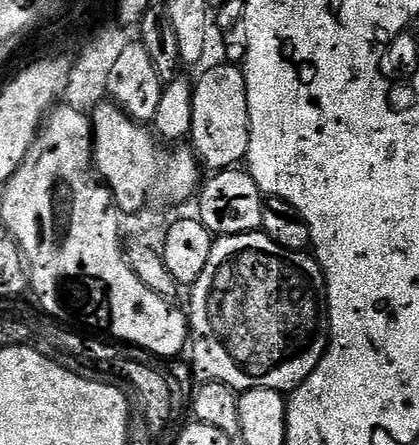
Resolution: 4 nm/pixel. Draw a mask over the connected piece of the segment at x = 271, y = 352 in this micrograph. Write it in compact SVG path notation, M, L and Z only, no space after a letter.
M259 231L256 233L241 233L231 237L218 237L212 247L212 255L208 255L208 267L204 267L204 275L192 286L190 297L190 309L188 308L188 320L192 334L192 348L189 350L190 357L194 360L195 382L219 381L228 388L235 391L245 391L247 389L271 389L283 395L289 394L320 363L320 359L326 353L328 344L328 325L324 320L324 278L322 269L318 266L313 256L305 252L294 253L290 249L281 249L272 239L268 239L265 233Z

